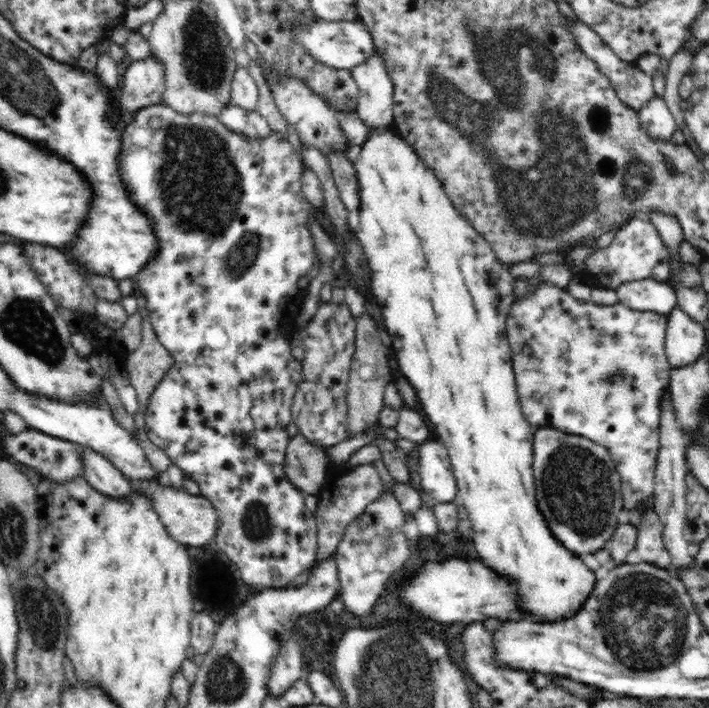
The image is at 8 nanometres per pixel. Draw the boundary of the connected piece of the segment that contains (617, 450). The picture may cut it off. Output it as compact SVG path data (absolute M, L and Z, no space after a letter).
M538 282L535 287L532 286L530 288L530 292L526 296L514 299L508 313L506 336L511 349L516 390L523 416L534 429L551 426L566 434L582 436L596 444L605 446L616 463L616 470L621 479L621 500L619 505L626 510L633 509L639 502L652 498L655 490L656 458L658 456L658 448L660 448L661 401L664 390L669 389L669 377L671 374L671 367L665 356L665 332L666 315L658 314L654 311L634 310L620 302L608 306L597 305L592 301L584 302L574 298L566 289L558 288L545 282Z

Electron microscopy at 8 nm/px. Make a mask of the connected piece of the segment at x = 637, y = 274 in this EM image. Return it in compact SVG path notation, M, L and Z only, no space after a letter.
M634 217L624 226L620 226L607 248L596 251L584 260L582 279L591 287L615 291L624 282L651 278L652 268L658 262L666 261L668 258L670 258L670 253L652 221Z

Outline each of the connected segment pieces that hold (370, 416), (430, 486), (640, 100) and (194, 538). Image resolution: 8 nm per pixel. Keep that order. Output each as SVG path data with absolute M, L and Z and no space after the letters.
M365 312L356 318L355 354L347 387L348 437L354 436L354 434L364 434L379 420L380 412L385 406L384 390L388 384L391 384L388 358L386 358L389 347L385 333L378 330L376 322L370 317L370 314Z
M440 440L426 441L420 444L417 451L417 485L438 504L458 501L457 481L453 476L446 447Z
M568 19L567 28L572 33L577 45L588 55L588 58L591 58L597 64L600 72L608 78L608 82L612 83L616 95L626 106L633 108L635 111L640 110L646 102L656 95L654 87L652 87L652 76L640 70L636 64L624 62L621 58L618 58L614 51L603 41L603 38L587 24L582 21Z
M131 480L131 482L134 490L145 494L151 500L164 528L176 542L190 547L199 547L214 538L218 513L206 497L177 490L168 483L161 482L159 484L159 482L153 482L152 480Z

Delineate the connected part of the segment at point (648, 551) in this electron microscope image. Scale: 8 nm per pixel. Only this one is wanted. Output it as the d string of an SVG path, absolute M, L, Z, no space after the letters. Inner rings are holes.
M652 505L640 515L637 528L636 550L645 563L664 565L667 559L667 550L663 543L662 523L653 510Z

